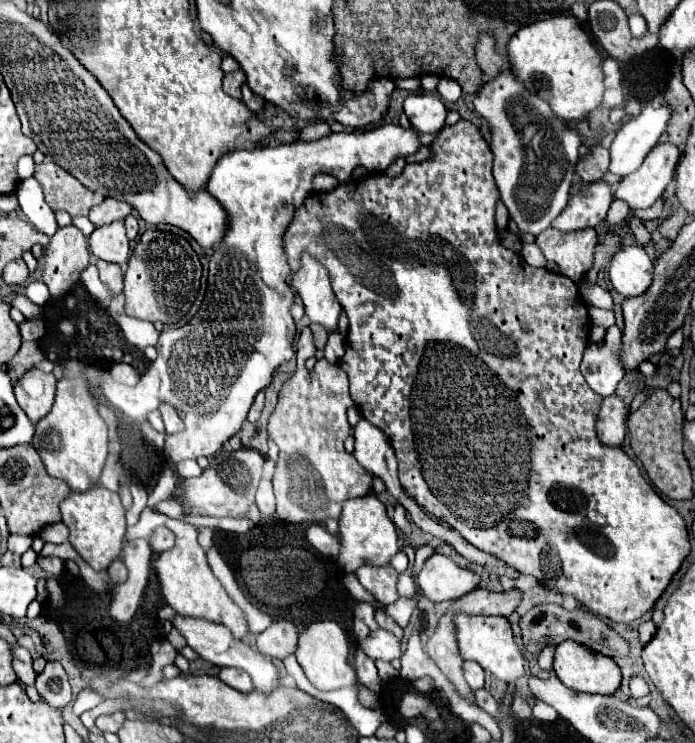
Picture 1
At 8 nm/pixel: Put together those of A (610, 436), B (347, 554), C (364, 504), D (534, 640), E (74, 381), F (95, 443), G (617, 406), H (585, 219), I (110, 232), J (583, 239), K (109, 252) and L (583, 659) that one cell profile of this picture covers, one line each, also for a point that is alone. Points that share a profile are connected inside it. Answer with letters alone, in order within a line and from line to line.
A G
B C
D
E F
H
I K
J
L

